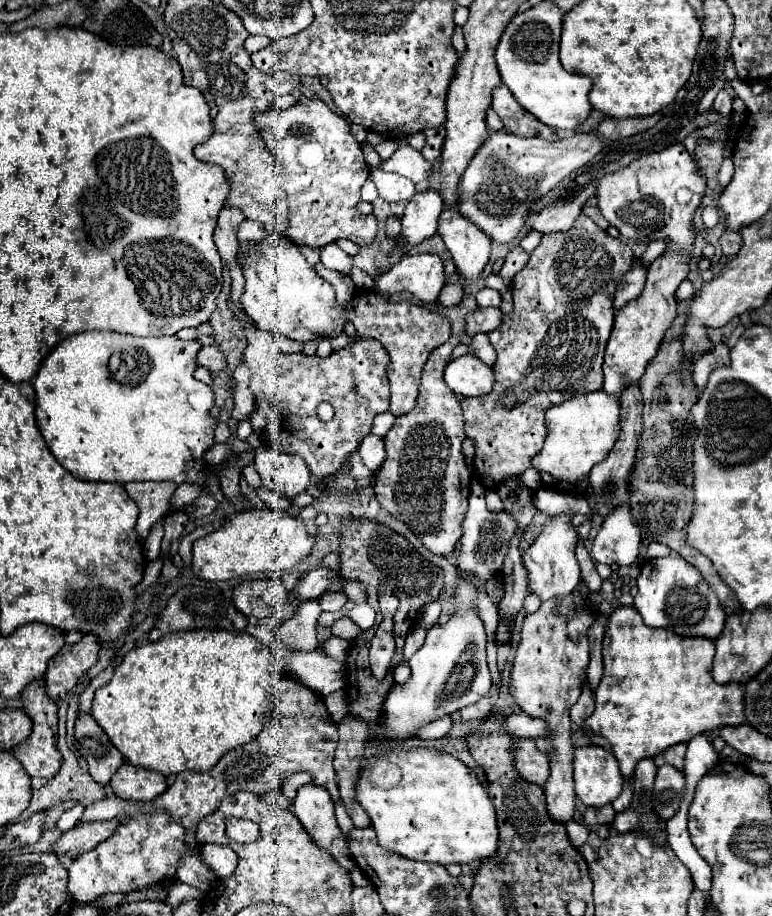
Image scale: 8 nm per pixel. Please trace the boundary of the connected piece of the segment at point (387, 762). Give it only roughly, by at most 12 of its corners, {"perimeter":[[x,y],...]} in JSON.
{"perimeter":[[388,749],[356,799],[382,847],[470,863],[496,853],[488,793],[456,757]]}

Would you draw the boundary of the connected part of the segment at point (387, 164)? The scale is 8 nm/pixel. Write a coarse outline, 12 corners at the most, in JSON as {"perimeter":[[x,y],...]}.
{"perimeter":[[404,141],[380,167],[382,171],[428,177],[430,163]]}

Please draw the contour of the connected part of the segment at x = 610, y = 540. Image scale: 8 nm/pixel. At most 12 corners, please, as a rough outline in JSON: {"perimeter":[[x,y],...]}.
{"perimeter":[[624,505],[606,517],[592,557],[632,565],[640,531]]}

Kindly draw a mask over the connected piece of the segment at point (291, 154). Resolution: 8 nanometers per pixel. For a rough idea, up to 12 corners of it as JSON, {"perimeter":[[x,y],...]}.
{"perimeter":[[322,99],[256,115],[308,247],[376,237],[370,175],[350,125]]}

